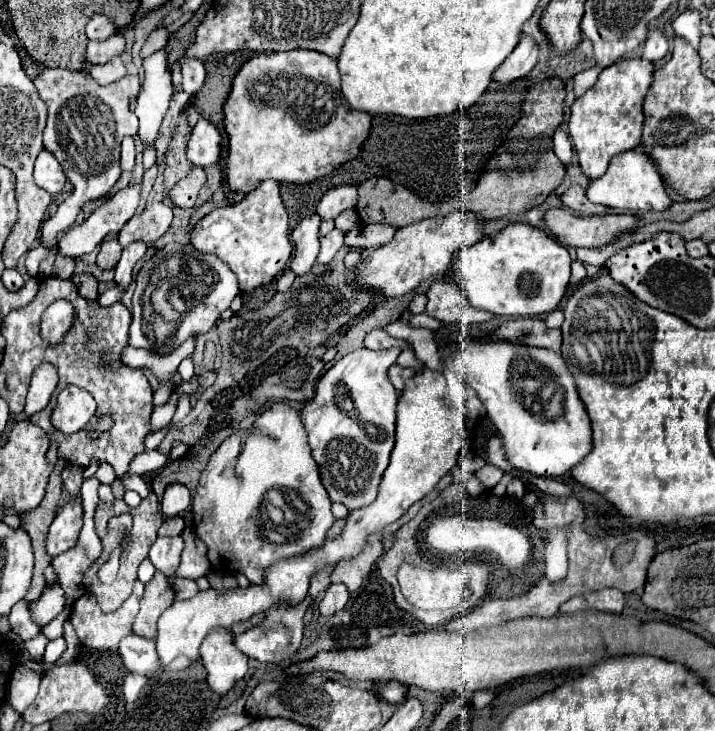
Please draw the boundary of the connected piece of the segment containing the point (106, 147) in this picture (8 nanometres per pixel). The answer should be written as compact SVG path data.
M45 69L35 79L35 89L39 91L39 97L45 101L49 111L47 127L43 133L43 145L57 157L57 161L65 171L65 177L75 187L73 193L59 205L57 213L49 219L49 225L43 225L41 229L41 241L53 247L53 255L41 263L39 275L49 277L53 259L57 255L59 235L75 223L77 213L87 201L103 199L121 175L119 169L121 141L127 135L137 135L139 119L129 109L129 101L139 93L139 77L131 73L115 83L101 87L85 71Z

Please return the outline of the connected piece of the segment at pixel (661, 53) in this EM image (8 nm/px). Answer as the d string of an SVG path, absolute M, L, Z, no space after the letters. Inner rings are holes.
M659 29L649 31L647 41L643 45L643 59L659 61L667 55L667 51L669 51L669 45L667 45L667 37L663 35L663 31L659 31Z

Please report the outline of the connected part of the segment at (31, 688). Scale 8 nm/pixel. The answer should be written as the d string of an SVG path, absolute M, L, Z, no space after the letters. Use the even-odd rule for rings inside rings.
M19 663L13 669L9 677L9 685L7 685L7 701L17 713L23 713L27 705L35 699L37 689L39 689L39 679L41 677L29 671L23 663Z

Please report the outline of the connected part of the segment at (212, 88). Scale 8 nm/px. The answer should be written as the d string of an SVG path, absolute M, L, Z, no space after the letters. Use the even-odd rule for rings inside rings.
M239 51L239 53L221 53L211 55L205 63L207 79L201 91L195 95L193 103L199 107L201 115L209 117L217 129L223 129L223 105L227 95L231 93L231 83L239 71L239 67L249 61L255 51Z

